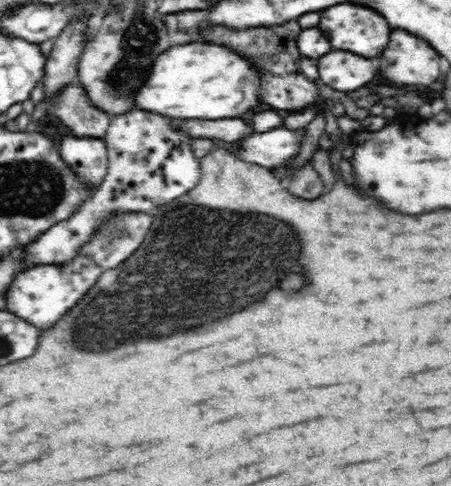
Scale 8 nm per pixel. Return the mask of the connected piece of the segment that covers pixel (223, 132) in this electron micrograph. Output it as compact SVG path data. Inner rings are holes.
M250 117L231 119L183 119L177 118L179 129L189 131L193 138L219 139L229 143L247 139L255 131L253 121L247 123Z

